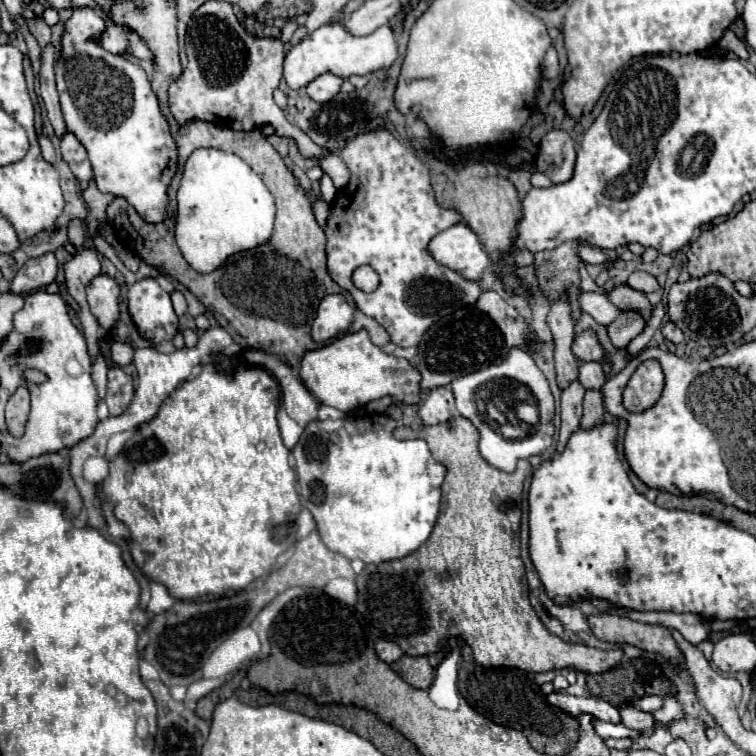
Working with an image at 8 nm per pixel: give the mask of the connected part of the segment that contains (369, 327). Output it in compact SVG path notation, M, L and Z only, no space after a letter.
M360 313L360 323L354 323L354 331L360 331L360 329L366 329L370 333L372 343L376 343L378 347L382 347L382 345L386 345L390 341L386 329L380 327L372 317L366 317L364 313Z

